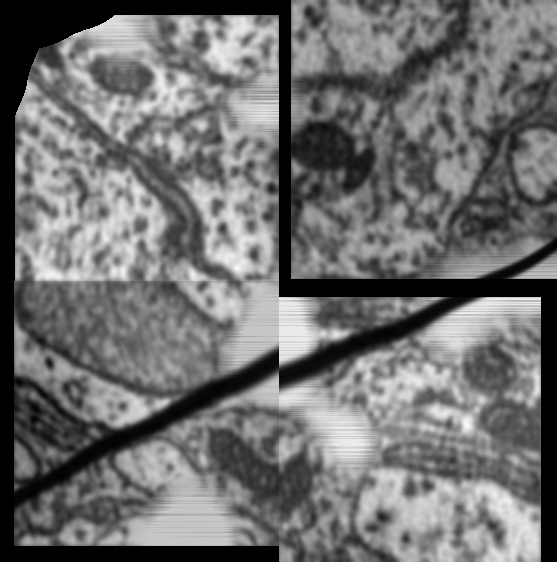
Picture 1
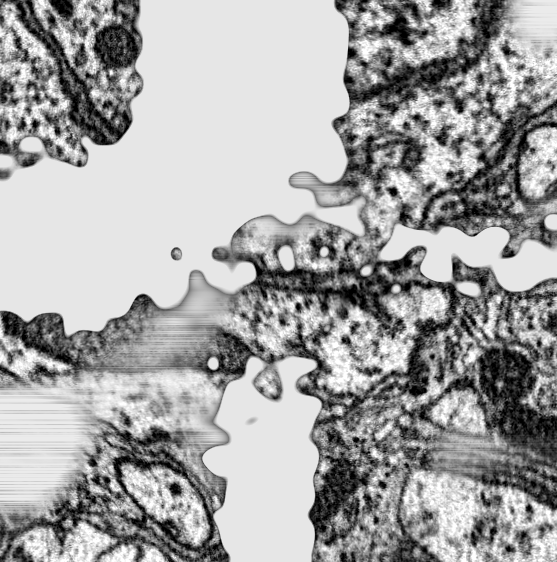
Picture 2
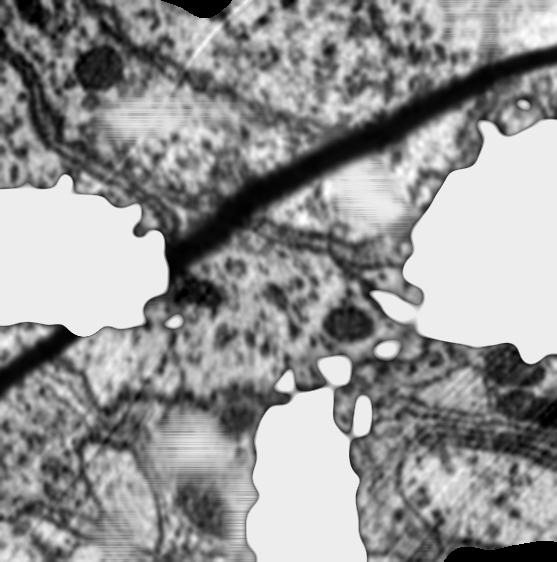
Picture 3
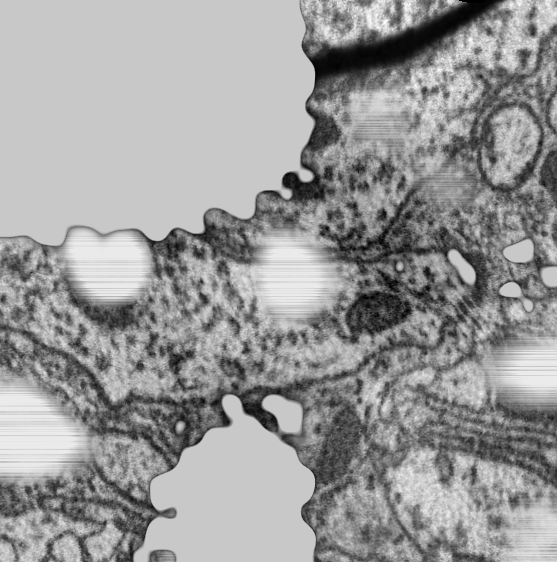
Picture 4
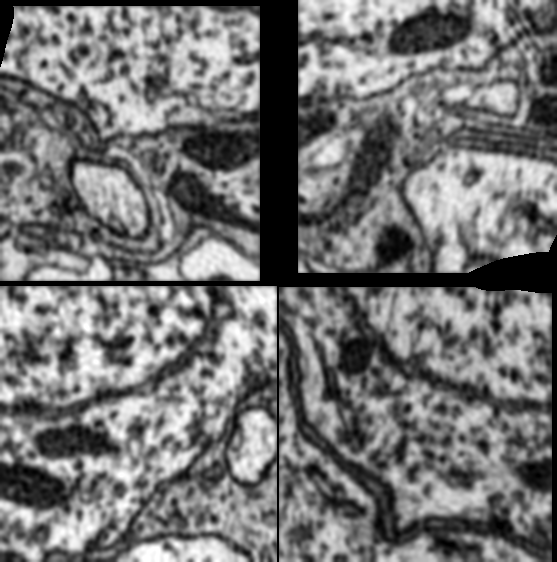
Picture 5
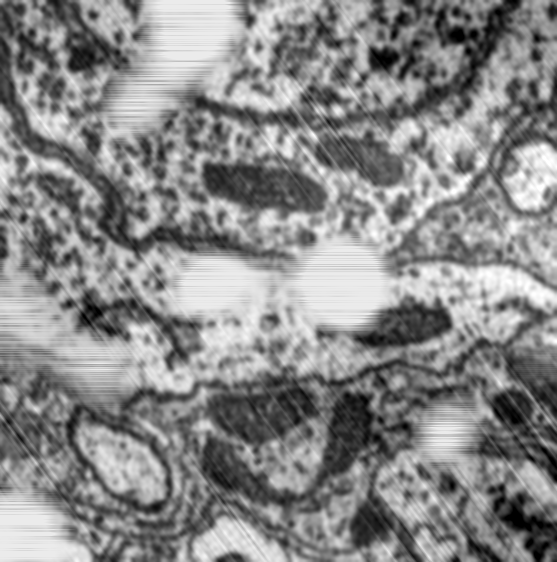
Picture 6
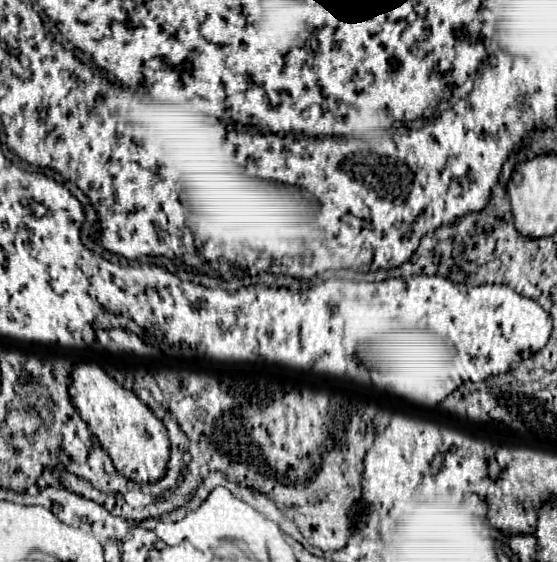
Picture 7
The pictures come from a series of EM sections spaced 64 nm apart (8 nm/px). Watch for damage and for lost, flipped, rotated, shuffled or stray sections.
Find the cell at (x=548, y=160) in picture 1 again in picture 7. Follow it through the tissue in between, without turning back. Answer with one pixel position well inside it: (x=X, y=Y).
(x=541, y=205)

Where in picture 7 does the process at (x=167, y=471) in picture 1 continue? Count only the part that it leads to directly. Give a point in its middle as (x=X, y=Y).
(x=136, y=442)

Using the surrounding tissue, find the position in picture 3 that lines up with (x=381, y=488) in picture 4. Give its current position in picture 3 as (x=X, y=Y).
(x=388, y=477)

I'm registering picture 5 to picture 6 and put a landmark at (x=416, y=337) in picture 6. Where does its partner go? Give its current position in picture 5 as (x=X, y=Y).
(x=461, y=39)

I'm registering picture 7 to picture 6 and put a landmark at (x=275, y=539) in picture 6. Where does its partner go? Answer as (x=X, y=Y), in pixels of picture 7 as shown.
(x=275, y=535)

